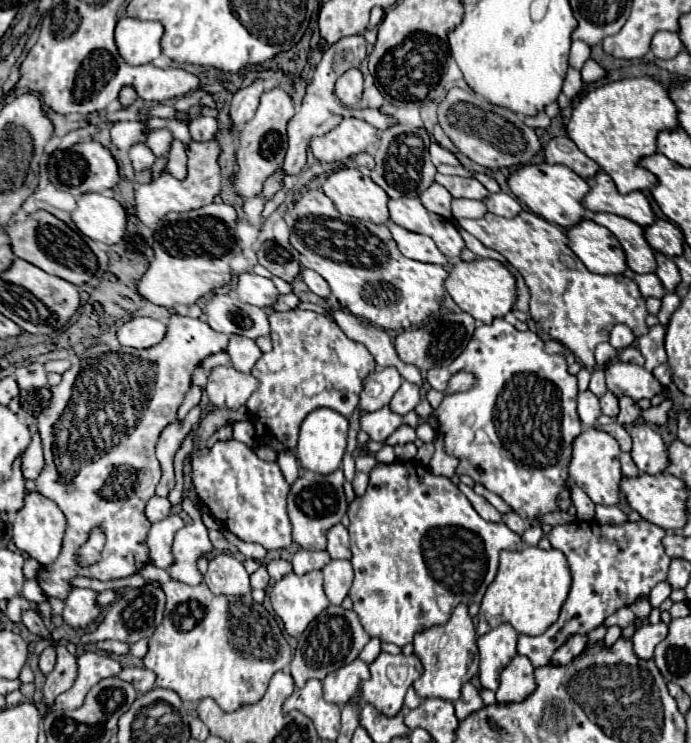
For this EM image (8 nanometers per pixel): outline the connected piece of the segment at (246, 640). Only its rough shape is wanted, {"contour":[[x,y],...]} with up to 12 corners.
{"contour":[[143,566],[167,594],[143,666],[233,712],[289,666],[251,596]]}

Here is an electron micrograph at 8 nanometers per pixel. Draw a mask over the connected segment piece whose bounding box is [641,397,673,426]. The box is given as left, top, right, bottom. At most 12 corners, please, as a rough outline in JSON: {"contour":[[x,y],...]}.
{"contour":[[665,397],[656,407],[641,411],[647,422],[663,426],[673,402]]}

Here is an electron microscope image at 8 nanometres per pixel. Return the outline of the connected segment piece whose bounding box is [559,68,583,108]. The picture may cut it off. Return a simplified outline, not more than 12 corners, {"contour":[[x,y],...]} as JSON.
{"contour":[[567,70],[559,106],[565,108],[577,96],[583,82],[579,70]]}

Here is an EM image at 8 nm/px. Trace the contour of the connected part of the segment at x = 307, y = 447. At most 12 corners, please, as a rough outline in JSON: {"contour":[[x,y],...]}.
{"contour":[[331,408],[301,424],[297,458],[305,470],[341,466],[349,420]]}

